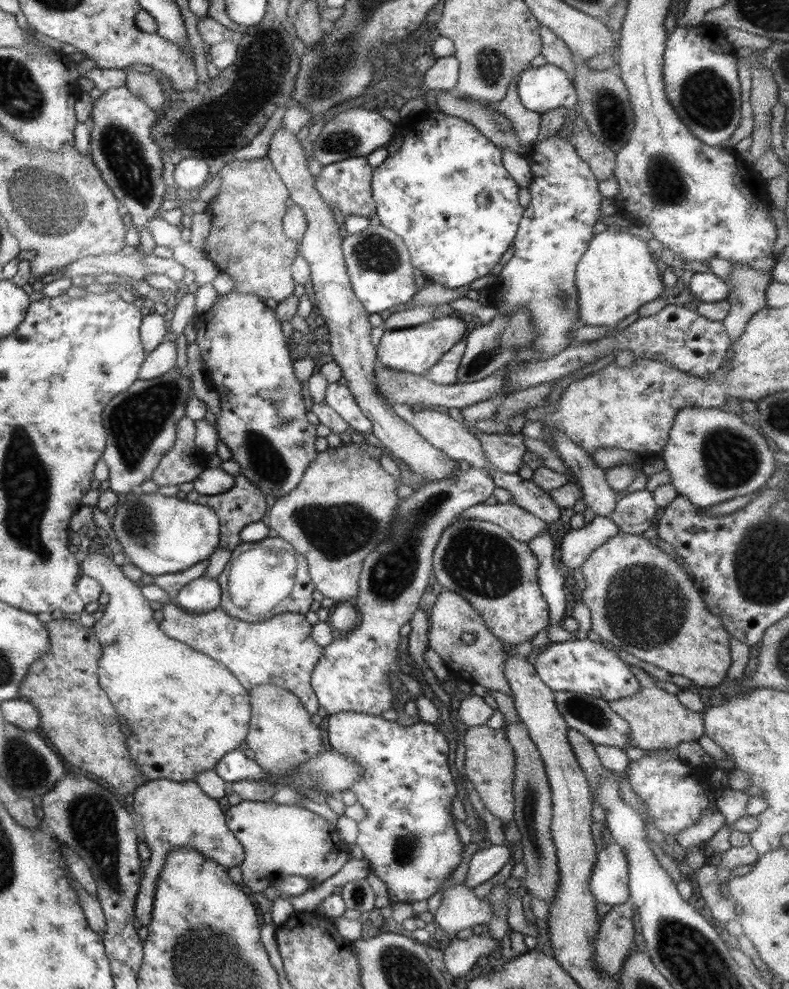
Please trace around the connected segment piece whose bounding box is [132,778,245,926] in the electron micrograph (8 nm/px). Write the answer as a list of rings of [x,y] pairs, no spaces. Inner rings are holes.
[[[161,778],[145,781],[133,791],[132,797],[134,798],[133,812],[139,814],[141,818],[144,843],[150,850],[149,864],[143,870],[139,890],[135,895],[133,914],[141,926],[147,926],[151,922],[157,877],[159,871],[163,869],[169,851],[181,846],[193,847],[197,853],[217,862],[217,865],[225,867],[225,870],[239,866],[245,854],[239,841],[227,828],[225,816],[217,801],[205,795],[195,782],[172,782]]]

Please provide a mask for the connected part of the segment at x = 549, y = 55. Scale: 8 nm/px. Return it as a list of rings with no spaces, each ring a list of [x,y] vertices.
[[[538,26],[538,36],[541,42],[539,55],[545,58],[546,64],[557,66],[557,69],[563,70],[567,78],[572,81],[574,61],[567,46],[545,26]]]

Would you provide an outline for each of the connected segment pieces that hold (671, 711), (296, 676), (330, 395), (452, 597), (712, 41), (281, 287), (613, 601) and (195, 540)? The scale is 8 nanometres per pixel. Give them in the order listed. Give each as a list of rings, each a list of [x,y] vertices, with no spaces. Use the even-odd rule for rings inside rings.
[[[629,665],[629,670],[639,682],[639,691],[627,699],[607,701],[609,708],[613,710],[615,714],[619,715],[619,717],[623,718],[623,720],[627,721],[627,725],[629,725],[629,736],[627,736],[629,746],[643,750],[659,750],[664,748],[673,751],[679,742],[695,742],[701,738],[703,722],[701,712],[689,711],[683,707],[679,701],[677,701],[675,695],[665,693],[661,688],[657,687],[653,678],[645,673],[645,671],[633,665]]]
[[[167,601],[162,604],[160,610],[163,620],[158,628],[165,636],[189,645],[193,650],[203,653],[225,666],[245,690],[248,691],[253,686],[263,686],[263,684],[281,687],[299,699],[307,714],[316,714],[318,700],[311,690],[310,676],[322,655],[323,647],[317,646],[317,643],[311,638],[312,625],[306,622],[303,614],[283,612],[273,616],[270,620],[247,623],[228,616],[221,607],[214,608],[204,614],[189,613],[175,605],[173,601]]]
[[[327,383],[324,402],[352,428],[352,431],[371,432],[368,418],[359,410],[347,385]]]
[[[443,589],[433,602],[428,622],[428,648],[436,652],[438,658],[442,660],[445,668],[451,674],[457,674],[459,678],[466,680],[471,687],[479,684],[479,686],[485,686],[485,688],[511,696],[509,685],[507,685],[505,675],[503,675],[505,651],[501,647],[501,641],[485,629],[482,619],[471,608],[469,602],[455,593]],[[467,633],[474,636],[471,644],[461,641],[461,635]]]
[[[703,22],[697,26],[676,27],[664,43],[662,56],[662,80],[665,97],[679,120],[689,129],[694,138],[706,146],[723,147],[739,124],[739,82],[736,72],[737,56],[726,42],[723,32]]]
[[[267,156],[240,161],[233,158],[229,164],[225,164],[225,166],[223,166],[223,168],[221,168],[216,174],[213,174],[213,176],[214,175],[218,175],[220,178],[220,181],[218,181],[218,193],[207,202],[205,213],[209,215],[210,227],[202,249],[199,248],[199,250],[201,250],[201,253],[203,253],[207,259],[213,262],[218,271],[223,271],[229,274],[230,278],[233,278],[233,291],[237,293],[255,294],[261,299],[261,301],[263,301],[263,298],[272,298],[275,302],[281,302],[281,300],[289,297],[290,294],[293,294],[296,283],[292,280],[290,268],[293,259],[295,259],[295,255],[301,254],[300,243],[289,240],[289,238],[283,234],[282,218],[286,213],[287,206],[285,206],[285,200],[287,200],[288,197],[288,192],[283,181],[279,178],[275,169],[273,169],[273,165],[271,165],[271,161],[269,161],[269,157]]]
[[[618,533],[597,546],[581,564],[580,570],[585,584],[580,602],[589,609],[590,630],[599,638],[610,642],[615,649],[632,654],[641,662],[691,680],[693,685],[714,687],[725,681],[725,672],[731,664],[730,634],[715,616],[709,614],[690,575],[669,554],[651,546],[648,537]]]
[[[132,494],[120,497],[115,508],[110,511],[111,527],[115,534],[114,543],[125,556],[127,562],[139,568],[143,574],[159,576],[159,574],[175,574],[183,572],[189,566],[209,559],[209,556],[218,549],[219,545],[219,520],[213,510],[179,500],[176,496],[161,496],[161,494]]]

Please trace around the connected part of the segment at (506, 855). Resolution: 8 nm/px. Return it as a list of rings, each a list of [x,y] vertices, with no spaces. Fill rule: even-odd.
[[[506,842],[501,845],[489,845],[489,848],[476,849],[469,858],[463,886],[472,890],[475,886],[487,882],[501,870],[512,854],[511,844]]]

